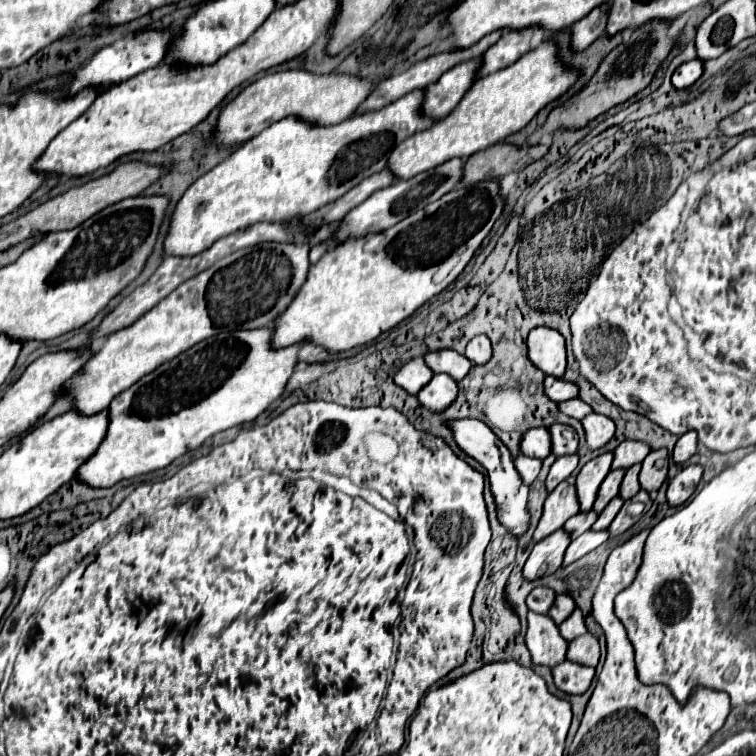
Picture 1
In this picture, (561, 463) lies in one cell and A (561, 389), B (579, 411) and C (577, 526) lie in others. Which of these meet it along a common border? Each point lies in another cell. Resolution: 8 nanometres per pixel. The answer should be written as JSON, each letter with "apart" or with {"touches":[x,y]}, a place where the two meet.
{"A":"apart","B":"apart","C":"apart"}

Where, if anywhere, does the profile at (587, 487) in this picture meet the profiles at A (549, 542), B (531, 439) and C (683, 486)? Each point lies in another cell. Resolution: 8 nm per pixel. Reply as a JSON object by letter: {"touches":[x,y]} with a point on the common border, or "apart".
{"A":"apart","B":"apart","C":"apart"}

